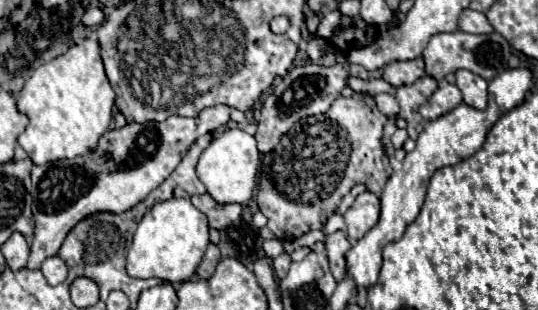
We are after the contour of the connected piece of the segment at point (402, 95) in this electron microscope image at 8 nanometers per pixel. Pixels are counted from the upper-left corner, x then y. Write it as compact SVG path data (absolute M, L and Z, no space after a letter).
M426 75L426 77L420 77L412 85L404 85L404 87L396 89L396 101L400 103L400 113L398 115L402 119L406 119L406 123L408 123L406 131L410 135L410 139L418 139L418 135L424 129L424 125L428 123L420 115L418 109L420 109L422 103L426 103L430 99L430 95L436 91L436 87L438 87L436 79Z

